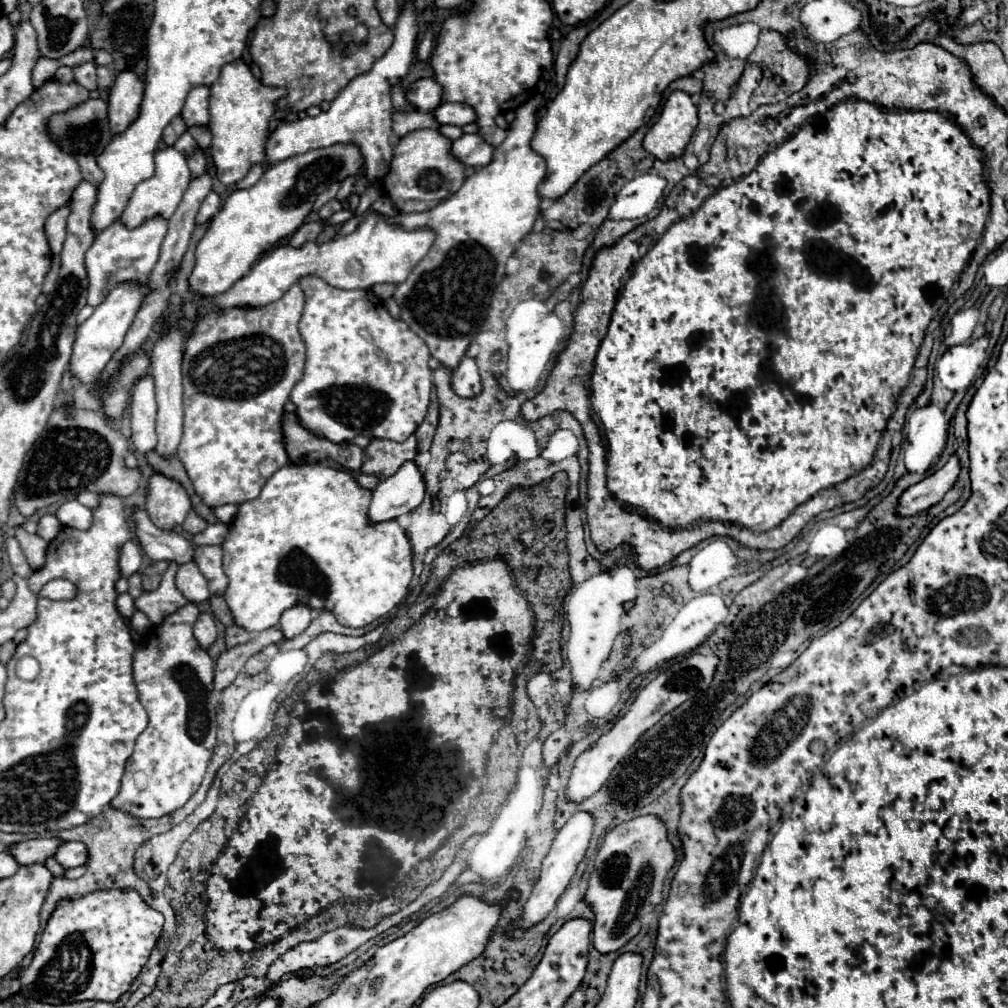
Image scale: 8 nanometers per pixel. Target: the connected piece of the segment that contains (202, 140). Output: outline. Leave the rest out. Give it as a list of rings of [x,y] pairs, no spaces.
[[[192,126],[187,130],[195,138],[195,140],[197,140],[198,145],[203,148],[205,153],[208,153],[212,139],[208,126]]]

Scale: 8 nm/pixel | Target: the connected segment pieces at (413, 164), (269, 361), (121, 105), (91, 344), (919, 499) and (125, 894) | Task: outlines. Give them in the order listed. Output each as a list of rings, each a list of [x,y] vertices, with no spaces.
[[[418,129],[404,135],[394,147],[392,169],[384,177],[384,185],[388,187],[388,197],[396,201],[400,211],[428,211],[460,189],[466,179],[464,169],[466,165],[452,155],[452,141],[448,137],[436,129]]]
[[[294,285],[288,289],[288,293],[280,299],[274,301],[272,305],[266,305],[264,309],[228,309],[228,313],[220,313],[220,317],[208,317],[204,325],[200,325],[200,333],[196,337],[190,337],[184,345],[184,361],[182,361],[182,377],[184,377],[184,437],[180,441],[178,449],[178,459],[186,467],[186,473],[192,481],[194,491],[200,495],[202,503],[208,507],[218,507],[226,503],[240,505],[244,501],[250,501],[252,497],[258,497],[260,489],[264,487],[264,481],[272,477],[280,467],[288,463],[288,453],[284,447],[284,437],[282,437],[282,415],[284,415],[284,405],[290,397],[292,387],[302,379],[304,373],[304,343],[298,331],[298,319],[304,309],[304,291],[300,285]]]
[[[122,71],[108,97],[108,117],[112,135],[124,133],[140,113],[140,103],[144,95],[144,85],[132,71]]]
[[[120,281],[116,287],[112,287],[108,297],[98,307],[94,307],[92,317],[80,325],[80,329],[76,333],[74,347],[72,347],[70,365],[72,365],[72,373],[82,383],[88,383],[88,381],[92,381],[92,377],[98,377],[102,373],[102,369],[106,367],[106,363],[112,359],[112,355],[120,349],[124,335],[128,333],[130,325],[134,323],[136,313],[148,293],[150,293],[148,283]]]
[[[952,455],[948,463],[942,469],[938,469],[934,475],[922,479],[920,483],[904,491],[904,495],[898,501],[900,503],[898,513],[904,517],[910,517],[940,503],[942,497],[954,487],[958,475],[960,475],[960,459]]]
[[[106,889],[58,901],[32,963],[18,971],[18,995],[50,1005],[118,1001],[146,965],[162,925],[164,915],[152,909],[138,891]]]

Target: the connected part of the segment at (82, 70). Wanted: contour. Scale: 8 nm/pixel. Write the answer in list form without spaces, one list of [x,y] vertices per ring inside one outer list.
[[[88,61],[80,67],[74,67],[74,81],[80,83],[82,87],[86,87],[88,91],[96,89],[96,65],[94,65],[94,61]]]

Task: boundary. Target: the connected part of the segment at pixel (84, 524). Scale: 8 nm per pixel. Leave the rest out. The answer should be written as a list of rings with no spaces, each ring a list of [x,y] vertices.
[[[76,499],[66,501],[60,505],[56,517],[60,519],[60,523],[64,527],[72,527],[72,529],[90,529],[90,509],[80,505]]]

